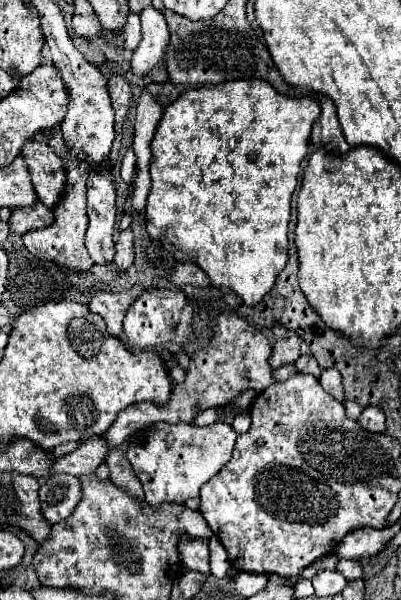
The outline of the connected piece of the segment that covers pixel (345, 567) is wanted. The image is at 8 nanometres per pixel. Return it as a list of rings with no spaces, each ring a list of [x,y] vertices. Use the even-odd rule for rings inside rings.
[[[340,558],[336,564],[336,570],[346,578],[346,580],[358,580],[362,578],[362,568],[358,560],[344,560]]]

